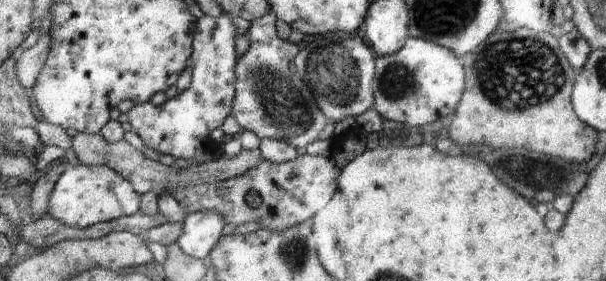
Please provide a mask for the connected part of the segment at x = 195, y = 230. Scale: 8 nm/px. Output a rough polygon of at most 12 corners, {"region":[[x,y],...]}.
{"region":[[215,211],[187,213],[177,242],[204,259],[226,222]]}

